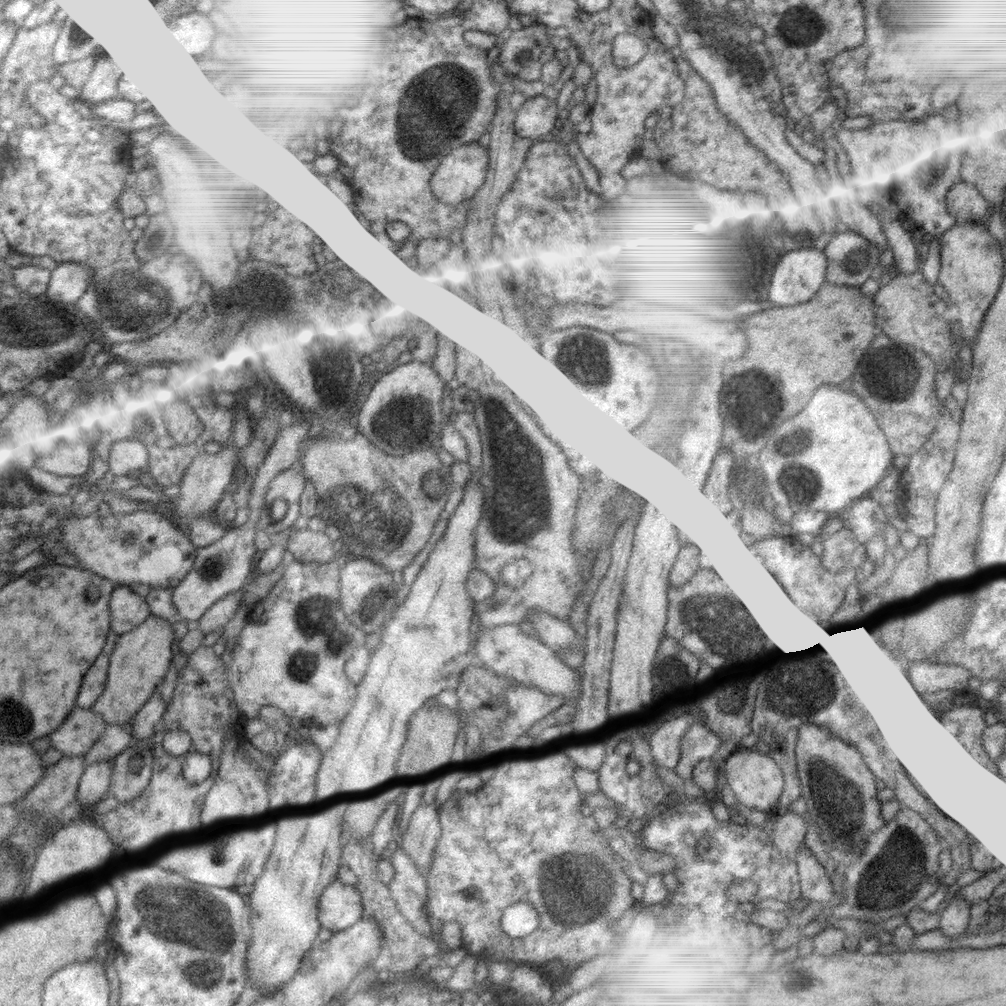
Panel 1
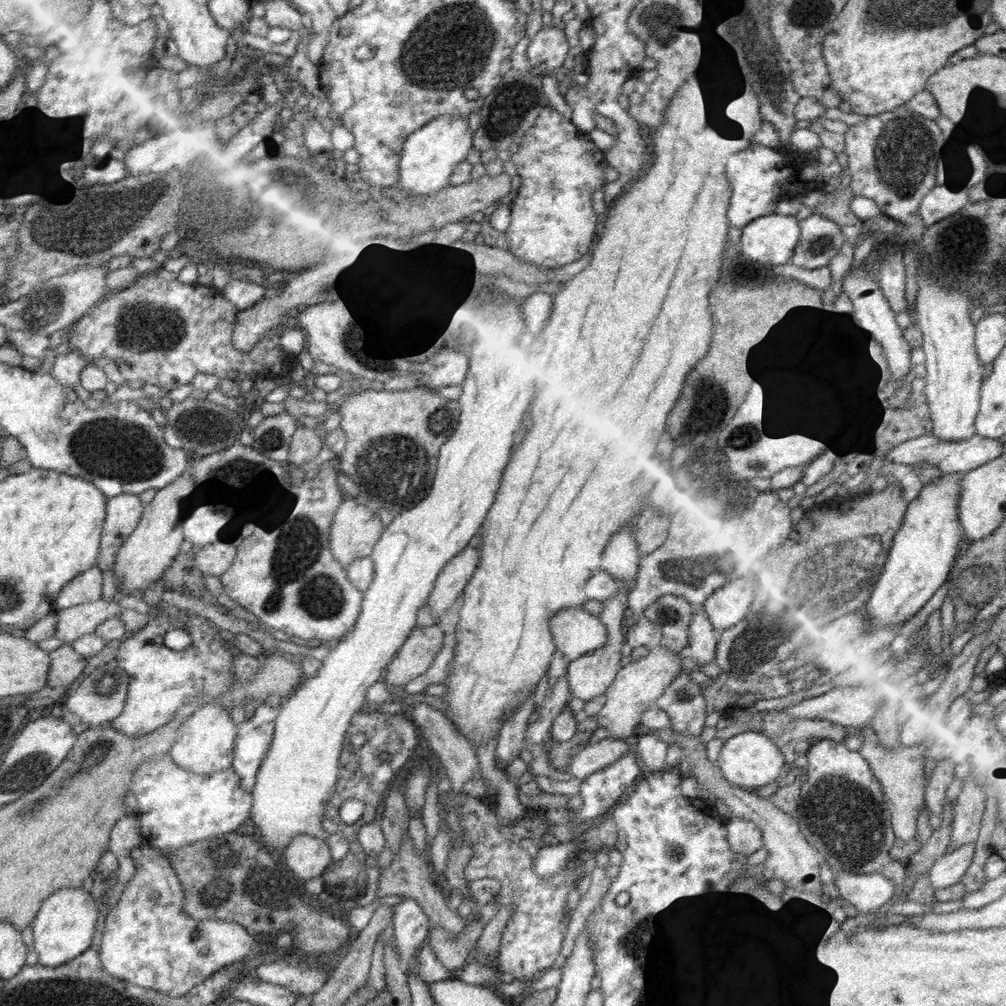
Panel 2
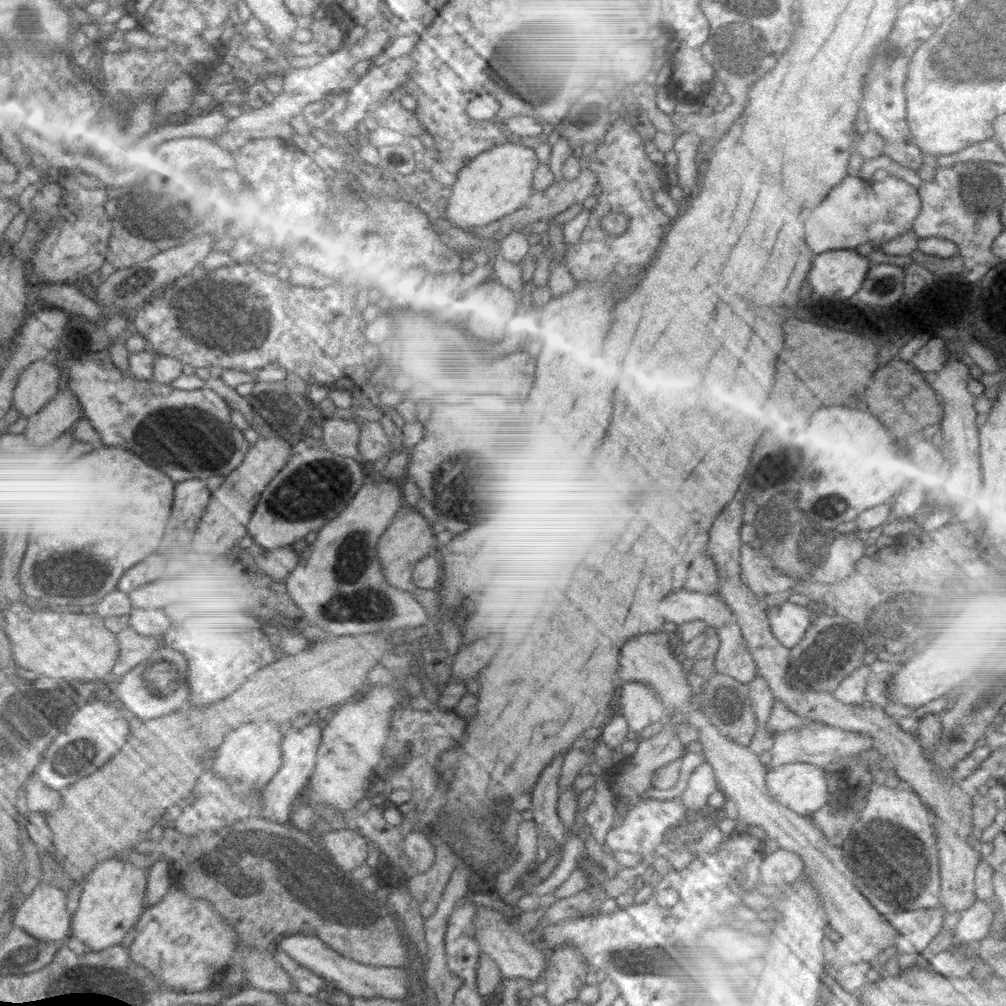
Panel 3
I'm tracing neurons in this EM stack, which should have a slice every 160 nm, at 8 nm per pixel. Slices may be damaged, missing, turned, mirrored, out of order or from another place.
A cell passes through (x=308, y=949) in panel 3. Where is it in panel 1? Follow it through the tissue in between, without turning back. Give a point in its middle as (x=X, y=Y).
(x=180, y=950)

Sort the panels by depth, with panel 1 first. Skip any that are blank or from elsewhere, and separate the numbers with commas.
1, 2, 3

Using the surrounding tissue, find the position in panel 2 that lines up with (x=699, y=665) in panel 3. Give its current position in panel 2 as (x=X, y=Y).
(x=644, y=645)

